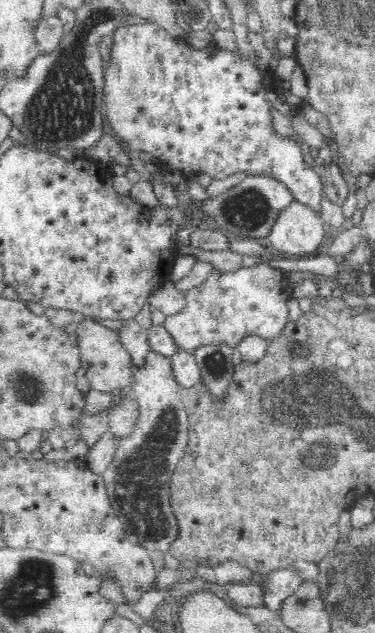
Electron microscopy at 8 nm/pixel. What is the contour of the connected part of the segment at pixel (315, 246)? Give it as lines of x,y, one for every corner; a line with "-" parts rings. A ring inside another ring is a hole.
293,203
280,213
268,239
278,256
317,254
325,238
324,219
307,205

